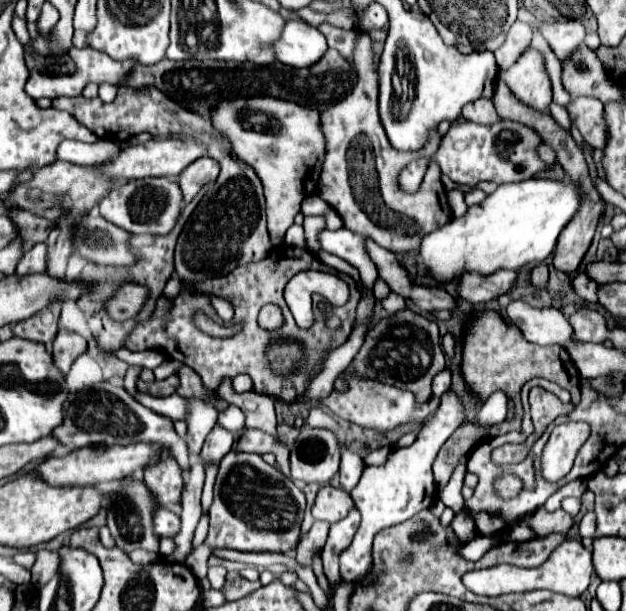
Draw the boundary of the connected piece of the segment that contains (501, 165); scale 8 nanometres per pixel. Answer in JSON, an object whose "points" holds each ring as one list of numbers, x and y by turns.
{"points":[[457,121,451,123,449,133,443,137,439,151,430,159,421,158,411,162,409,167,401,171,399,183,405,191,415,191,425,175,427,163,437,161,441,167,441,173,447,175,453,183,457,185,467,185,467,187,477,187,481,181,495,181,497,185,501,183,511,183,511,181,523,181,533,177,533,173,543,171,547,165,537,157,535,147,541,143,539,135,515,121,499,121,495,125,479,125,473,121]]}

